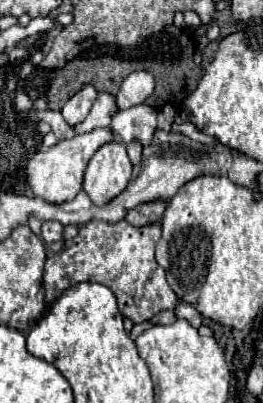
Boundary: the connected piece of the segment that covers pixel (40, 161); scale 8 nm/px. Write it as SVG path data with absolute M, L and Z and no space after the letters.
M94 129L92 133L76 135L74 139L56 143L48 151L36 153L26 165L26 181L32 189L32 195L44 199L46 203L54 203L54 205L72 201L82 191L86 163L90 161L94 151L98 151L98 147L102 147L104 143L110 143L110 141L114 141L114 135L110 135L110 129Z

